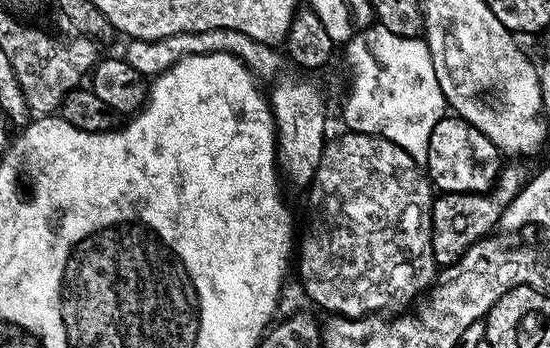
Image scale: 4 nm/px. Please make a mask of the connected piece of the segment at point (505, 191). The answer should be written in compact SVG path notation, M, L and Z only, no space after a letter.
M509 162L504 165L503 174L497 177L497 183L488 192L441 192L433 201L433 254L441 266L448 266L460 260L463 253L478 240L488 237L492 228L496 229L501 223L501 215L507 206L519 194L525 185L527 171L521 162Z

